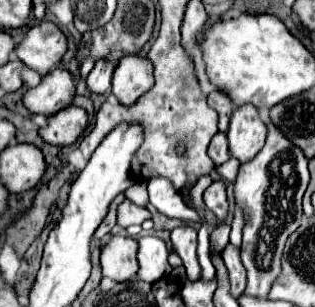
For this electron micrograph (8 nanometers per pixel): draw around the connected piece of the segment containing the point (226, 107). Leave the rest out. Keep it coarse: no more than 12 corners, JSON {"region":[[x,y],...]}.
{"region":[[213,91],[207,97],[211,109],[219,115],[219,131],[227,131],[233,115],[233,103]]}

